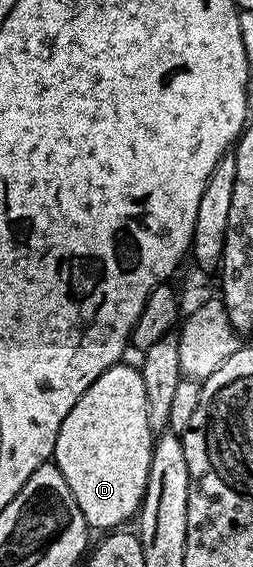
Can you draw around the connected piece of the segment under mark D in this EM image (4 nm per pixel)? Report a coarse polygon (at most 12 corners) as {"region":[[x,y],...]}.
{"region":[[136,364],[67,411],[52,464],[90,530],[138,516],[155,434]]}

